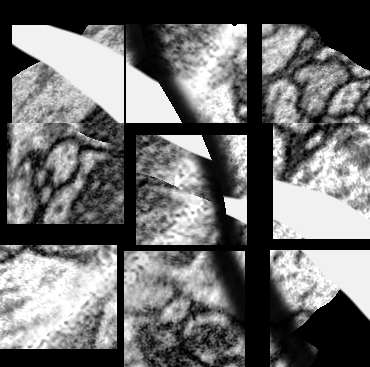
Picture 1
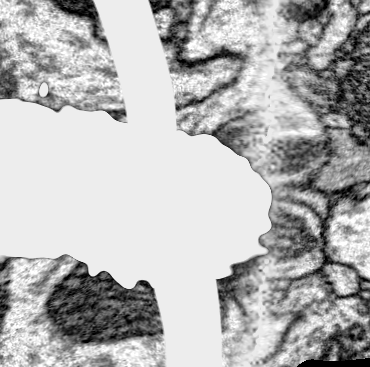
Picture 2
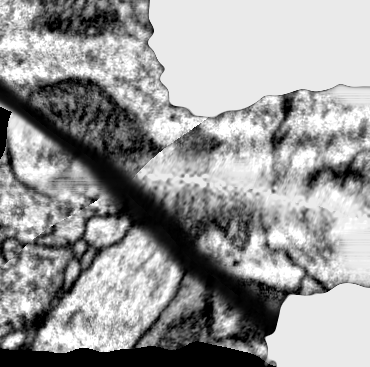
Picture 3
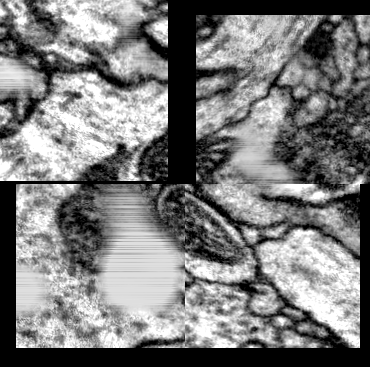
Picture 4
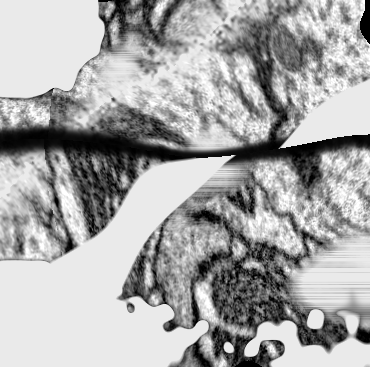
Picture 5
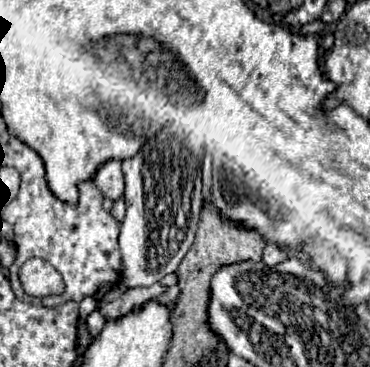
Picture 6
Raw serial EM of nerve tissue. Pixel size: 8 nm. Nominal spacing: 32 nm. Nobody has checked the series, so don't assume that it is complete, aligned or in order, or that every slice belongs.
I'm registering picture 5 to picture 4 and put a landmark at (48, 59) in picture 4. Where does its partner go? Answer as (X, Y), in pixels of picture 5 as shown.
(263, 55)

